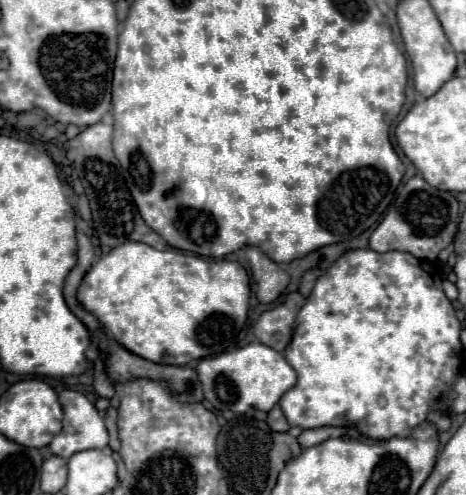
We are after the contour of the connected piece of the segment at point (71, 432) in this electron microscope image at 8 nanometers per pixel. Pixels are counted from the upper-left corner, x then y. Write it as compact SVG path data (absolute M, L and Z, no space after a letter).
M64 389L58 395L64 419L62 431L54 435L50 451L58 457L72 457L86 449L104 449L108 445L108 431L98 409L78 391Z

